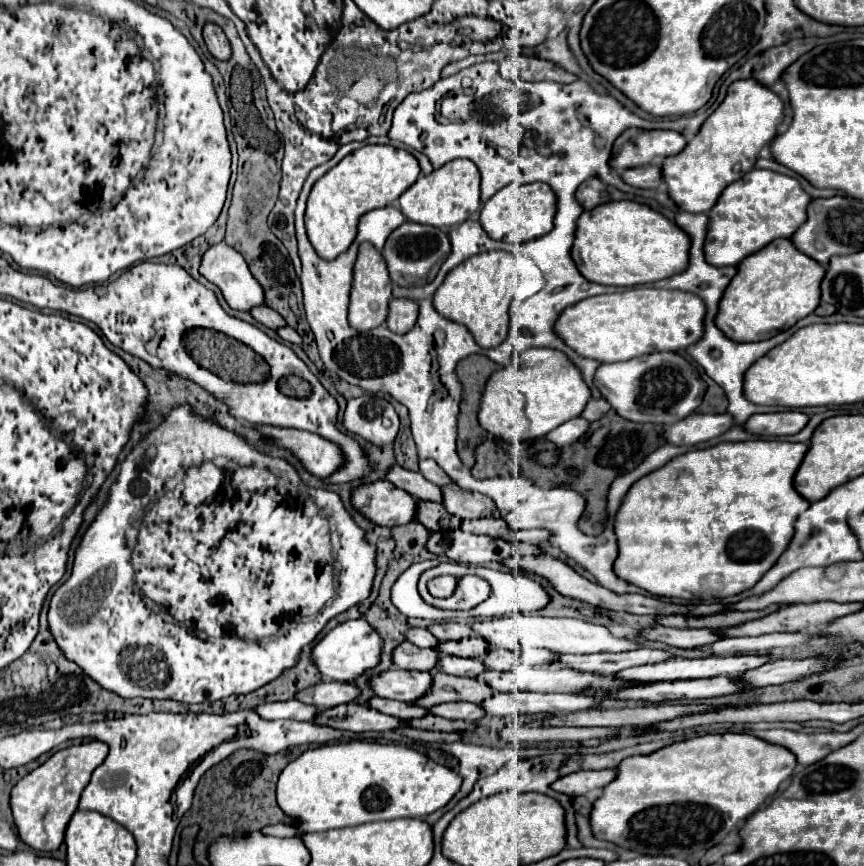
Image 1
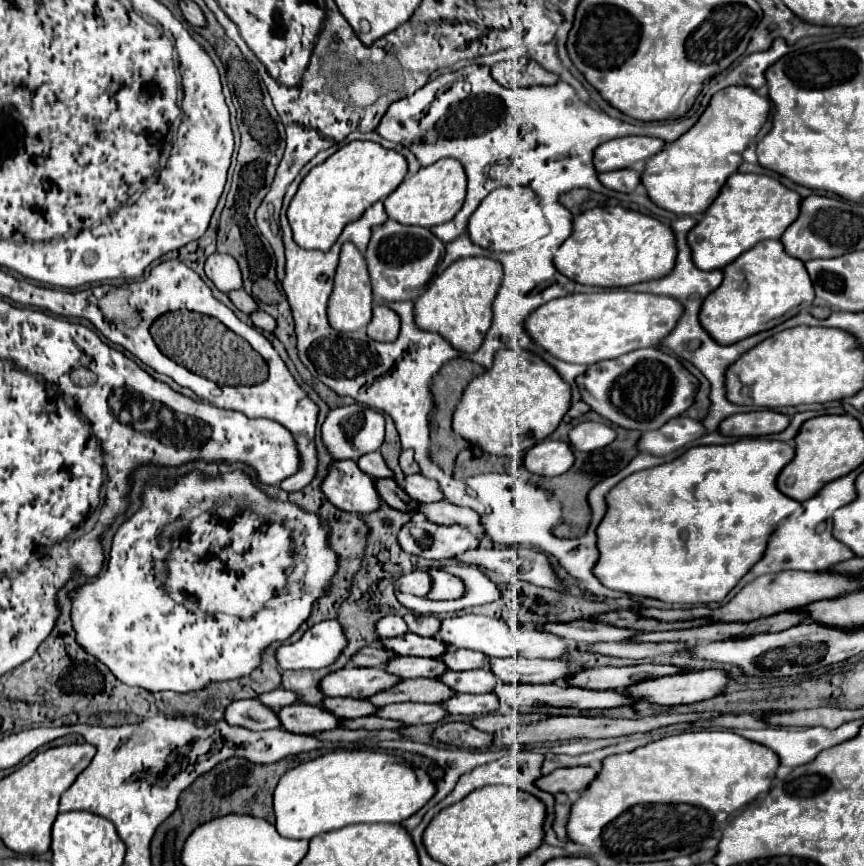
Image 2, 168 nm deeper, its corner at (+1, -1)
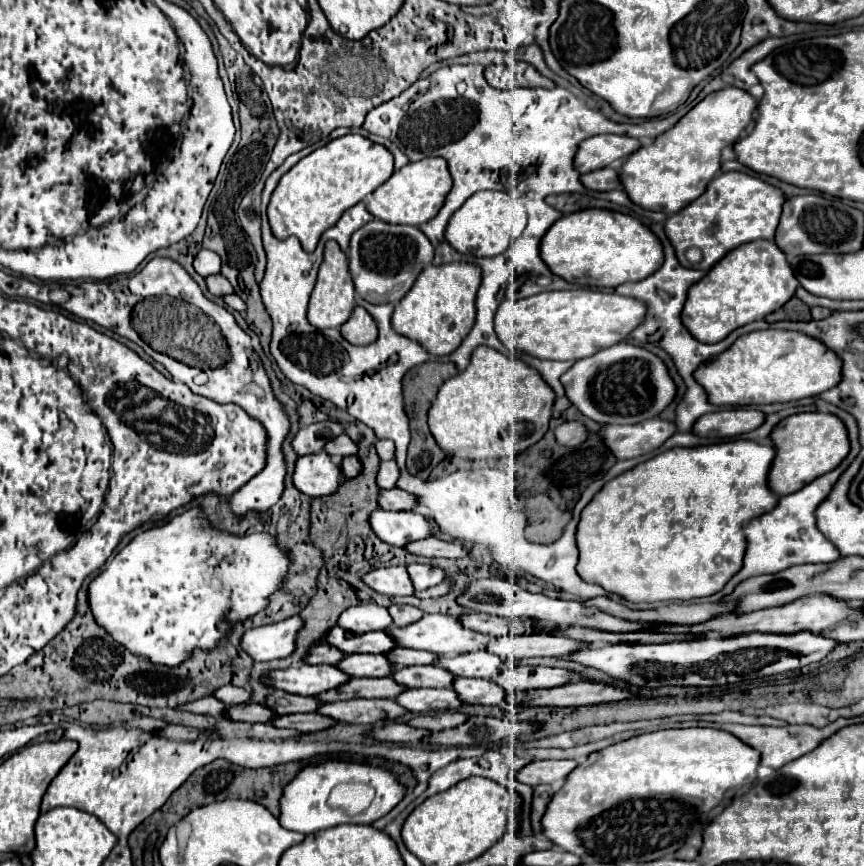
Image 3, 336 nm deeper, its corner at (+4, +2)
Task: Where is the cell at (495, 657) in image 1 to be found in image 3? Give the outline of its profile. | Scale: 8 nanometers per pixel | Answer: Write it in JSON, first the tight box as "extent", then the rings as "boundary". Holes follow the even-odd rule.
{"extent":[387,648,439,666],"boundary":[[[393,648],[391,652],[387,652],[389,656],[395,658],[397,666],[415,666],[415,664],[433,664],[435,660],[439,660],[437,654],[431,652],[421,652],[421,650],[413,650],[413,648]]]}

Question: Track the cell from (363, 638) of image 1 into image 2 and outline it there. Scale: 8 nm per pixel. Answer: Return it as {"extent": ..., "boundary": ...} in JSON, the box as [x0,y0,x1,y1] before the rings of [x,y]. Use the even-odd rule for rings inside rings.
{"extent":[276,621,346,669],"boundary":[[[320,621],[310,627],[300,641],[280,645],[276,661],[280,669],[320,669],[336,661],[346,645],[344,631],[338,621]]]}

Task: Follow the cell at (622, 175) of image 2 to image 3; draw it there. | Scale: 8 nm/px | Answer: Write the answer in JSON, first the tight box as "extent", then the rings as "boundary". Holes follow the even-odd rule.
{"extent":[581,168,621,190],"boundary":[[[601,168],[595,172],[589,172],[585,176],[581,176],[581,182],[591,188],[591,190],[615,190],[621,188],[621,180],[619,180],[619,172],[613,168]]]}

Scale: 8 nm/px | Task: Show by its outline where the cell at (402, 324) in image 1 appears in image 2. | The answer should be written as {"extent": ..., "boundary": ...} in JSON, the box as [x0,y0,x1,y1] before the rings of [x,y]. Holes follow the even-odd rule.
{"extent":[366,305,400,341],"boundary":[[[386,305],[372,309],[372,321],[366,327],[368,339],[374,341],[394,341],[400,331],[400,317]]]}

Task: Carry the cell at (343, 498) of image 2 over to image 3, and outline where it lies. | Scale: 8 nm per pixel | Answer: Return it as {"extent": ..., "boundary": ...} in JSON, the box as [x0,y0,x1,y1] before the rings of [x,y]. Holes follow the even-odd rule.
{"extent":[293,452,341,498],"boundary":[[[327,452],[301,456],[295,466],[293,484],[311,498],[331,496],[341,488],[341,464],[335,464]]]}

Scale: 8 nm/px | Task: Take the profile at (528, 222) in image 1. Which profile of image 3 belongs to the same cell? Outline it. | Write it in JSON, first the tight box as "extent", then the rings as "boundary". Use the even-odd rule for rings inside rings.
{"extent":[445,190,529,256],"boundary":[[[485,190],[475,192],[449,220],[445,238],[447,242],[461,254],[473,254],[473,256],[497,256],[509,248],[509,242],[513,242],[525,228],[527,228],[529,216],[521,200],[511,198],[509,194]]]}

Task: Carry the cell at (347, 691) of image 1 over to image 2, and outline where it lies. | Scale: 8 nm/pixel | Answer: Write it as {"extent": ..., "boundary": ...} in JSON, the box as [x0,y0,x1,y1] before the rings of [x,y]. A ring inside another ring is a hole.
{"extent":[256,689,298,709],"boundary":[[[276,689],[272,693],[262,693],[260,697],[256,697],[256,701],[260,701],[262,705],[266,707],[272,707],[272,709],[280,709],[284,705],[292,705],[298,701],[298,695],[292,693],[292,691],[286,691],[286,689]]]}

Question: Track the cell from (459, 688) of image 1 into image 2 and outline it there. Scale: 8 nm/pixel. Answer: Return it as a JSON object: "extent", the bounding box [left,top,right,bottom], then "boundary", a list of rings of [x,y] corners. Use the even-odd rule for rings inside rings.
{"extent":[368,679,454,707],"boundary":[[[404,679],[400,681],[400,685],[384,689],[384,693],[376,693],[376,697],[368,697],[368,701],[380,707],[402,702],[436,703],[452,695],[454,691],[440,683],[438,679]]]}

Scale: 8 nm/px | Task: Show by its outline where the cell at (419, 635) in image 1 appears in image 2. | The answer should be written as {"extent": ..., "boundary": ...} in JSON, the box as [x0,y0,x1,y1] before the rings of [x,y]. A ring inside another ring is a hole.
{"extent":[376,617,408,637],"boundary":[[[382,617],[378,623],[376,623],[376,635],[378,637],[398,637],[398,635],[404,635],[408,629],[406,629],[406,623],[402,617]]]}

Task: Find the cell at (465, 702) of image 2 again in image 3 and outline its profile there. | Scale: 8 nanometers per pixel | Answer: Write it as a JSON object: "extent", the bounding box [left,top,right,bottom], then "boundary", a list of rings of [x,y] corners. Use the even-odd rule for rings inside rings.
{"extent":[395,688,463,712],"boundary":[[[413,688],[395,698],[409,712],[437,712],[437,710],[457,710],[463,702],[459,694],[451,688]]]}

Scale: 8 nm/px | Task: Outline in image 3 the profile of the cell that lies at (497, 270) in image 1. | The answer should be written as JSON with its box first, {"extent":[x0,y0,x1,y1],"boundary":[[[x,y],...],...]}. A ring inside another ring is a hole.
{"extent":[391,262,481,356],"boundary":[[[453,262],[445,266],[429,264],[419,274],[417,282],[413,284],[413,290],[405,294],[405,298],[395,306],[395,312],[391,316],[393,328],[425,346],[425,350],[431,350],[435,356],[445,356],[457,350],[457,346],[465,340],[465,336],[471,332],[477,316],[475,308],[475,296],[481,286],[481,268],[477,264],[469,262]]]}

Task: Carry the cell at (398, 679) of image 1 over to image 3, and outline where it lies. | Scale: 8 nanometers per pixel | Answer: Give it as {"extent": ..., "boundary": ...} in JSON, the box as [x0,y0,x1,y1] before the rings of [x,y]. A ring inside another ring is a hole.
{"extent":[263,664,351,696],"boundary":[[[303,664],[301,668],[273,670],[263,678],[277,690],[285,690],[301,696],[315,696],[333,688],[339,688],[351,680],[349,674],[337,666],[311,666]]]}

